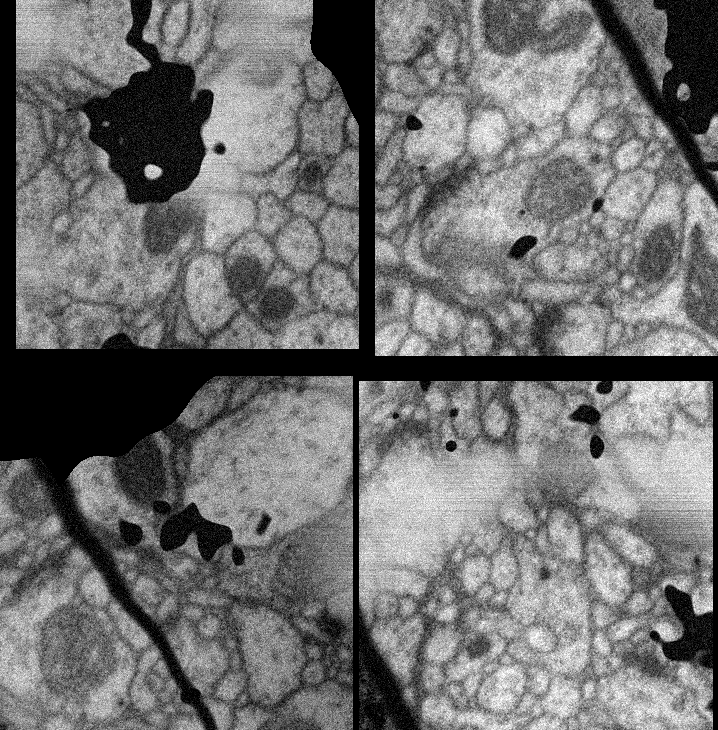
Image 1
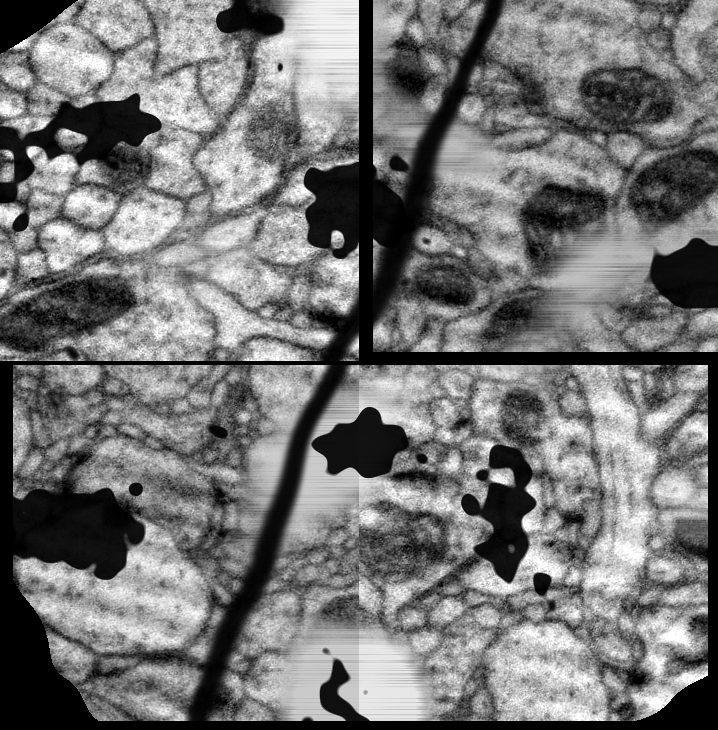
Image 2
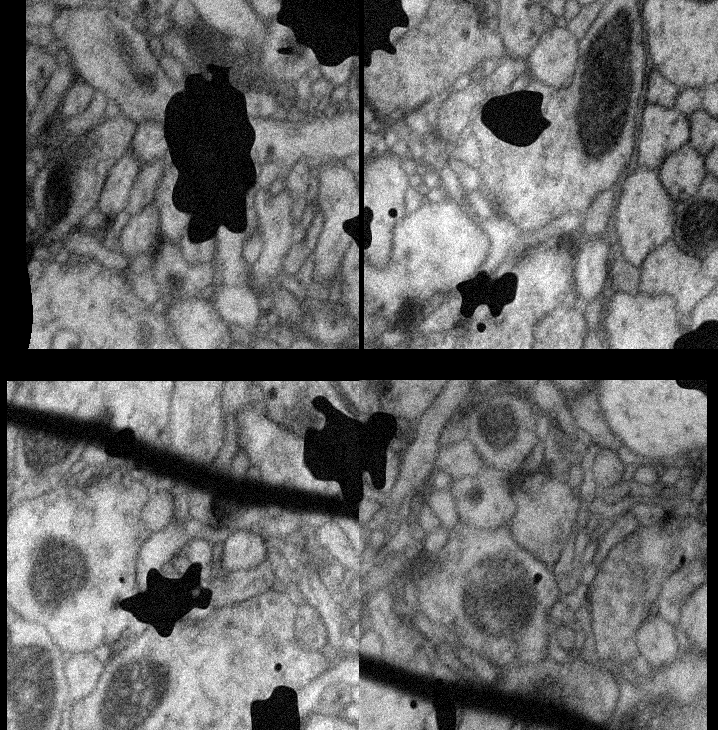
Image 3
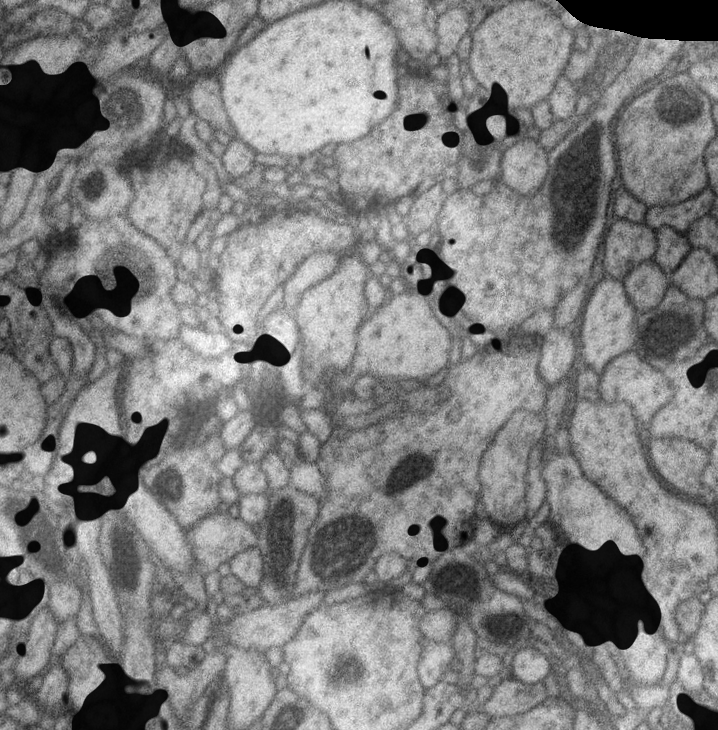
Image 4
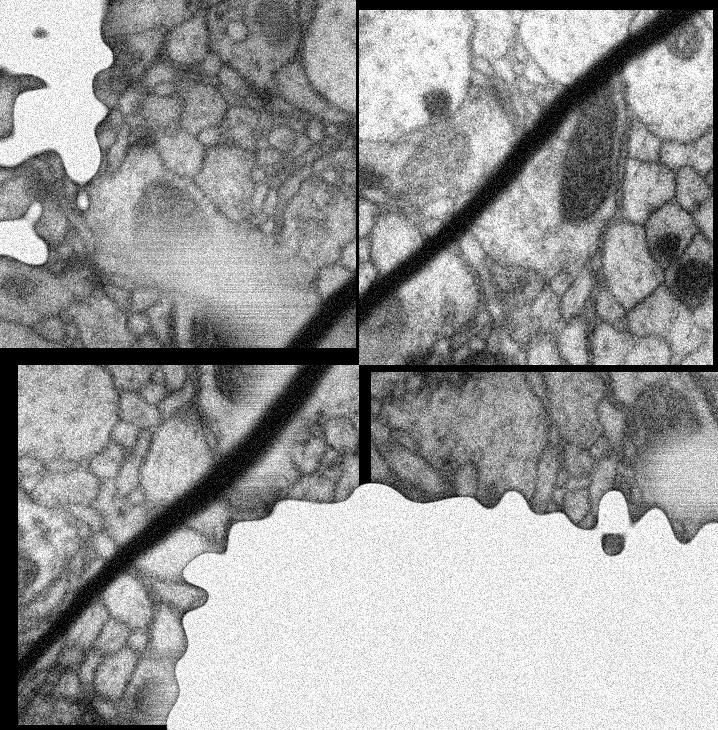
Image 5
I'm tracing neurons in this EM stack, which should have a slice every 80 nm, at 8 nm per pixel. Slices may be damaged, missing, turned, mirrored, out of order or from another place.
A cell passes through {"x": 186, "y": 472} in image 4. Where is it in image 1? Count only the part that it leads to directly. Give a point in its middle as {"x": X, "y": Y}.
{"x": 540, "y": 143}

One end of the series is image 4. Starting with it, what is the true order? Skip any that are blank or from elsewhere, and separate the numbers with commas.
4, 3, 2, 5, 1

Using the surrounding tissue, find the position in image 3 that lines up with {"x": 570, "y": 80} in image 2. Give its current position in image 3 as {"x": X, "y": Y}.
{"x": 170, "y": 658}

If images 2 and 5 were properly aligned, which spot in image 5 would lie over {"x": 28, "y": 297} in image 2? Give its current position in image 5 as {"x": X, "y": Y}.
{"x": 620, "y": 123}

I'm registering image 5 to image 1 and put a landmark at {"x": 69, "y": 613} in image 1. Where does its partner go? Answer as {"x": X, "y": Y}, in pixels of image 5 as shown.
{"x": 160, "y": 180}

